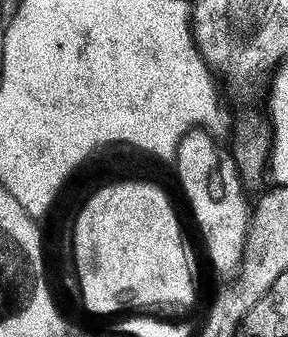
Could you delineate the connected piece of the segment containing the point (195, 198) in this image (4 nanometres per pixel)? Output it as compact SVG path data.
M189 130L178 145L178 182L190 201L190 210L194 213L194 222L202 233L202 242L206 245L206 254L218 274L233 276L238 273L242 259L242 249L246 233L250 227L251 203L246 203L246 194L242 191L244 180L234 165L233 157L218 147L219 139L209 130Z

